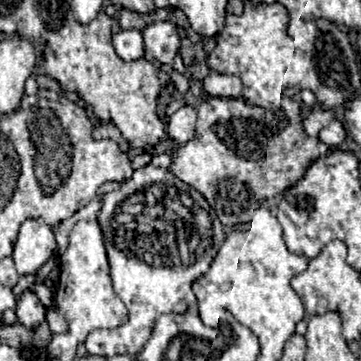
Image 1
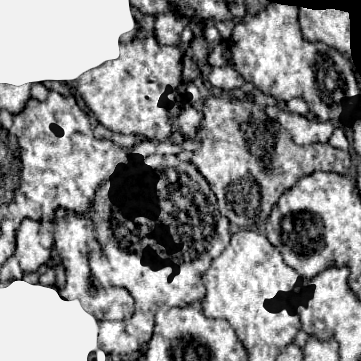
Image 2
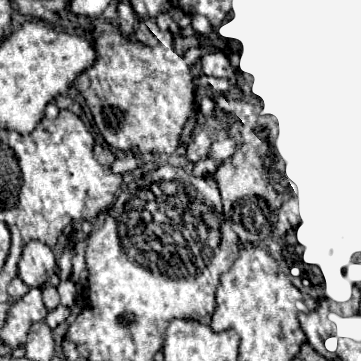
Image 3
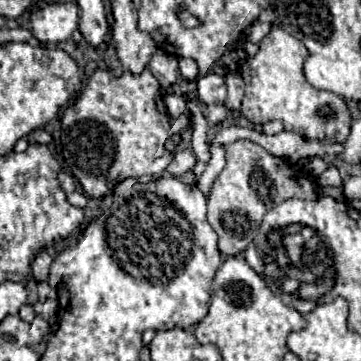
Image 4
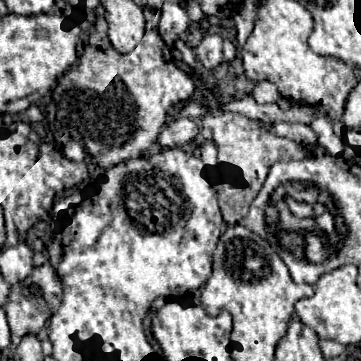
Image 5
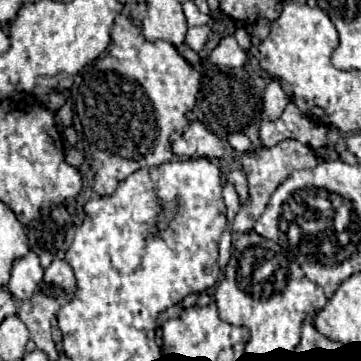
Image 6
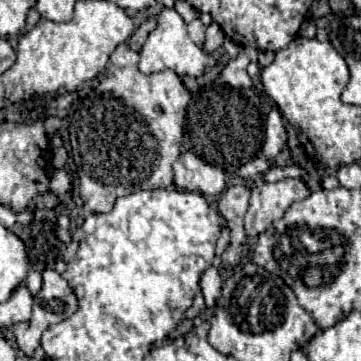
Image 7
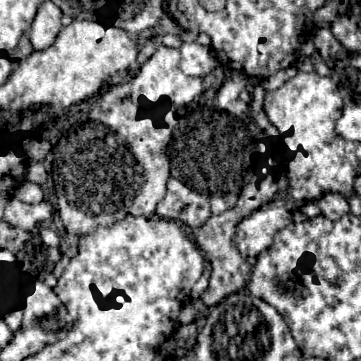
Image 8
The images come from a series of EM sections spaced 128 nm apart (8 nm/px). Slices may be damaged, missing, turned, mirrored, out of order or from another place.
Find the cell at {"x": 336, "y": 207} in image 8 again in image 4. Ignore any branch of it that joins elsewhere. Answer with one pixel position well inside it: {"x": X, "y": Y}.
{"x": 358, "y": 189}

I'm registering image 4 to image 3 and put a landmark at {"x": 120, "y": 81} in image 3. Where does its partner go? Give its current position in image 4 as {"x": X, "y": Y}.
{"x": 91, "y": 104}

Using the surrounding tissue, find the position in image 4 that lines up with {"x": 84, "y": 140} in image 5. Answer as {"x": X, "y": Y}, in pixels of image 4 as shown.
{"x": 75, "y": 190}

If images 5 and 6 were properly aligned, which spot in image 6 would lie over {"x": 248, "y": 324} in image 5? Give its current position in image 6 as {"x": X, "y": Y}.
{"x": 260, "y": 325}

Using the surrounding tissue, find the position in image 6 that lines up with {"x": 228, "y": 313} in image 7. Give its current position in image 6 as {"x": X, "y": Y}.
{"x": 238, "y": 290}

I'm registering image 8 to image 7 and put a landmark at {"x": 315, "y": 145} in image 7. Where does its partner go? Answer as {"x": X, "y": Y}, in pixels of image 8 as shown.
{"x": 302, "y": 172}

